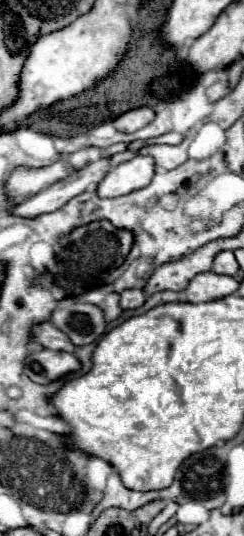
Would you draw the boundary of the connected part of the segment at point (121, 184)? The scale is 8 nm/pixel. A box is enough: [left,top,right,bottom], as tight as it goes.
[99,155,155,197]

